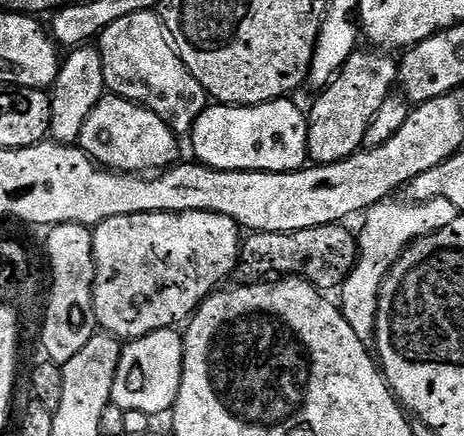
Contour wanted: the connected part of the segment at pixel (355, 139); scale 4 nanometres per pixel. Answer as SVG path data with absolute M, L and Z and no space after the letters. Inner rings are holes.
M355 51L350 56L334 82L315 96L318 98L315 99L314 106L308 109L308 157L314 165L331 165L359 152L363 148L362 140L368 131L368 123L372 123L376 111L380 111L380 103L391 97L393 89L390 88L398 85L398 61L395 58L385 57L382 54L385 52L382 51L362 52Z

